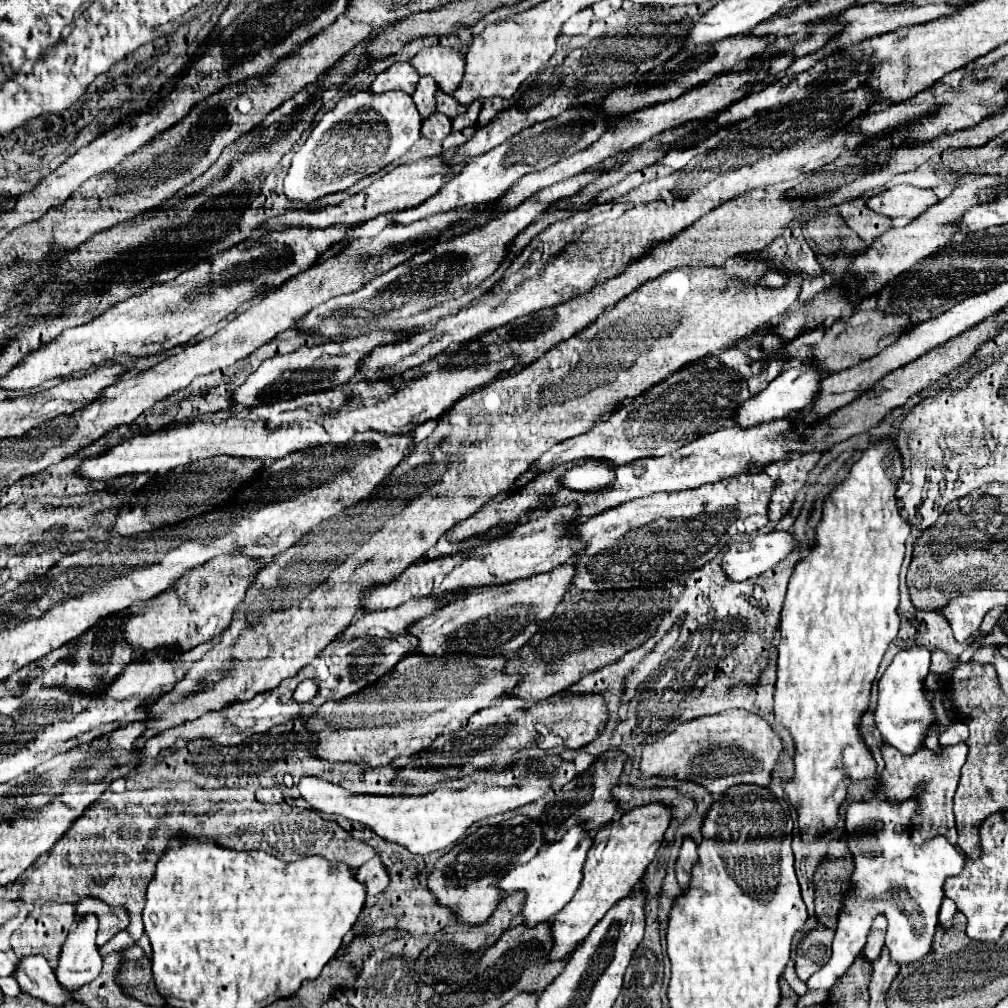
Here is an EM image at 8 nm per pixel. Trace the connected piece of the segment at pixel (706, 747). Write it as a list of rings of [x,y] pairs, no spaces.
[[[722,712],[716,716],[700,716],[682,722],[672,734],[646,744],[640,760],[640,776],[676,778],[704,786],[714,796],[720,796],[736,784],[768,786],[772,770],[784,750],[780,736],[772,726],[752,712]]]

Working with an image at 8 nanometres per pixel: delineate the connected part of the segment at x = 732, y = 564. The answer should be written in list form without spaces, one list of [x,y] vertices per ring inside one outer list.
[[[768,532],[734,540],[722,558],[722,572],[730,582],[744,582],[760,576],[784,560],[796,548],[790,532]]]

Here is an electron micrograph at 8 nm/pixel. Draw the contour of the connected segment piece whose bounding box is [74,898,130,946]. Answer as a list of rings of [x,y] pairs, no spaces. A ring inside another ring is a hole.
[[[94,898],[78,900],[74,904],[74,912],[78,918],[84,918],[86,914],[94,914],[98,918],[98,936],[96,936],[98,946],[108,942],[118,932],[122,932],[130,922],[126,910],[112,910],[104,902],[94,902]]]

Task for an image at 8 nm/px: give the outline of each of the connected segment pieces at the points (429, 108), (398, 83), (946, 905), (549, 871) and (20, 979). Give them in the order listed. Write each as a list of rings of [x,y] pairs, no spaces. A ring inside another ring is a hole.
[[[420,76],[420,82],[418,82],[418,88],[414,88],[416,92],[412,94],[412,100],[420,112],[422,118],[430,118],[434,112],[436,112],[436,106],[434,106],[434,94],[438,90],[438,86],[434,86],[432,78],[426,78],[426,76]]]
[[[394,62],[394,66],[390,66],[386,72],[378,74],[376,80],[372,82],[372,92],[390,92],[390,90],[402,90],[406,94],[410,94],[410,82],[406,82],[406,62]]]
[[[944,898],[944,902],[940,904],[940,912],[938,912],[938,922],[940,924],[946,924],[952,916],[954,916],[954,912],[956,912],[956,906],[954,906],[954,902],[950,902],[950,898]]]
[[[572,828],[560,842],[546,844],[538,850],[538,854],[524,866],[516,866],[510,870],[500,882],[498,888],[508,894],[510,890],[522,890],[526,894],[520,910],[520,924],[526,928],[534,928],[550,918],[554,918],[566,902],[574,896],[574,890],[578,888],[578,882],[582,880],[582,862],[592,846],[592,838],[582,828]]]
[[[28,956],[16,964],[16,970],[12,974],[20,986],[22,992],[42,998],[48,1004],[64,1006],[72,998],[66,998],[66,990],[58,986],[58,980],[54,978],[54,970],[48,966],[46,958],[42,956]]]

